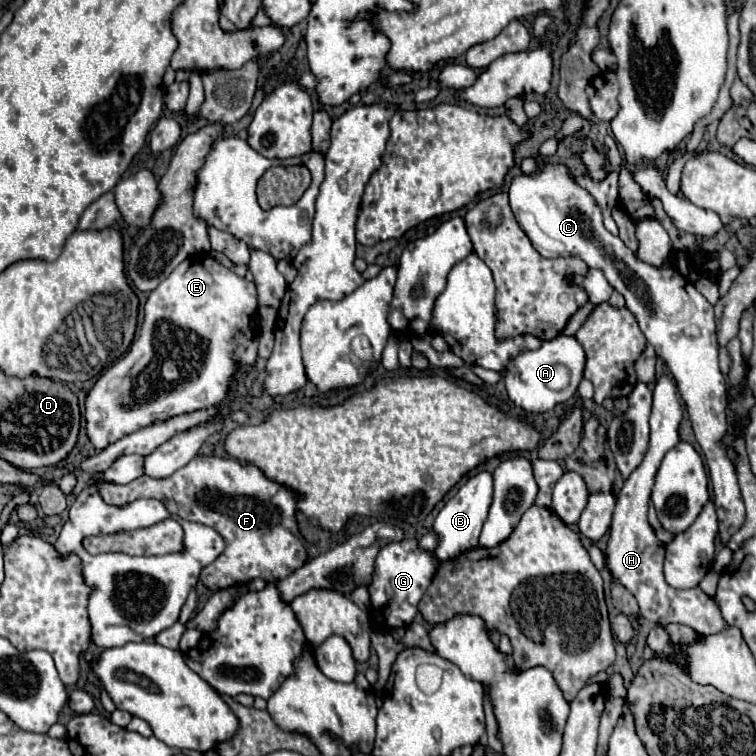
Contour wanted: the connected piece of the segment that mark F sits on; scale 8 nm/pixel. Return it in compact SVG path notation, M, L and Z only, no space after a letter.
M197 455L165 479L141 475L127 485L101 481L99 493L111 505L125 505L127 501L153 497L163 501L171 515L213 527L225 541L225 551L201 571L201 581L213 591L249 583L257 577L279 581L299 569L307 559L303 543L295 537L295 493L267 479L255 465L243 465L231 457Z

